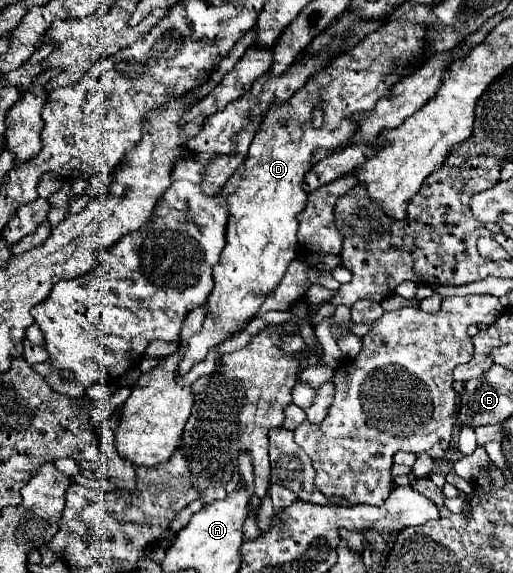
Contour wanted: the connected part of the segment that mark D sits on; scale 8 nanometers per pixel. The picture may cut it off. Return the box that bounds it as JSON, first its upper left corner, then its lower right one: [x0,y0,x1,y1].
[178,19,426,375]

